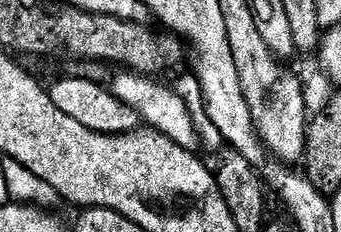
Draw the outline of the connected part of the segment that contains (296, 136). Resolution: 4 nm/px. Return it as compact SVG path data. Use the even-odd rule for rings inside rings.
M255 28L254 32L227 32L227 37L230 38L239 81L242 82L243 94L248 99L248 109L251 111L252 124L257 136L271 155L273 153L284 162L298 161L299 163L305 153L305 130L308 125L303 96L292 94L282 102L265 98L266 92L275 88L280 78L280 70L277 59L268 50L262 36L258 33L258 28Z

